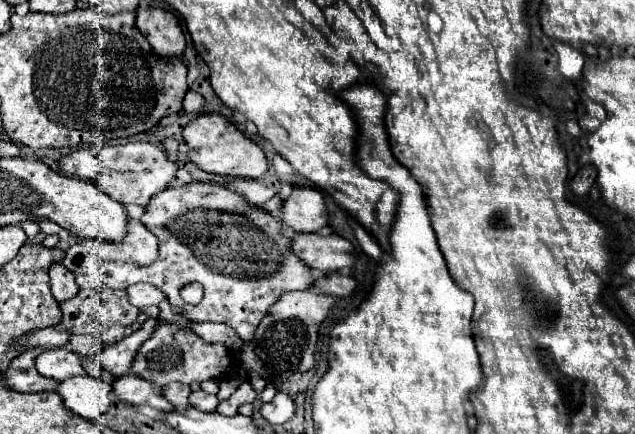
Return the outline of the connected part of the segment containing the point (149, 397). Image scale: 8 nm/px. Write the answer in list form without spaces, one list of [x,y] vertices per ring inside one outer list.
[[[130,373],[116,377],[112,383],[112,391],[124,403],[150,405],[152,409],[158,409],[158,411],[174,411],[174,407],[168,401],[164,401],[160,387]]]

